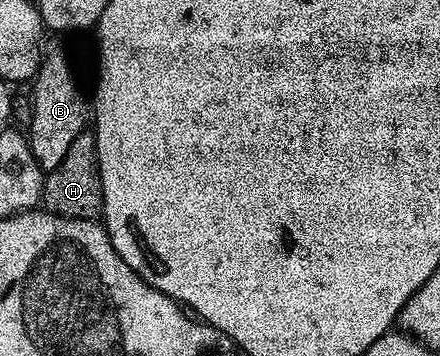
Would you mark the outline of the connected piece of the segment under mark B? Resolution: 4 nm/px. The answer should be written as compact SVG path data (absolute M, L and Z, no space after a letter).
M65 53L46 56L31 88L33 114L29 117L27 128L29 146L41 169L57 169L66 158L71 143L75 143L80 133L86 132L91 117L91 101L81 82L81 69Z

